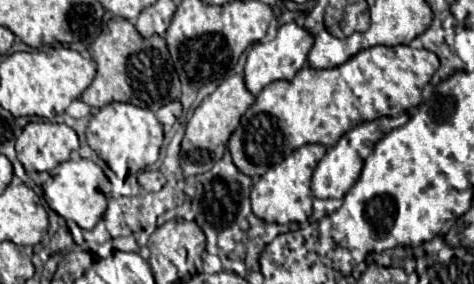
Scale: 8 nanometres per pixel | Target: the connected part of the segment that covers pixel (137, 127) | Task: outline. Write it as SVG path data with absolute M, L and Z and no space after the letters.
M113 102L101 108L99 114L89 120L87 144L97 152L101 160L107 162L107 166L117 174L117 178L125 180L129 174L137 174L157 162L163 144L163 126L151 110L143 110L133 104Z

